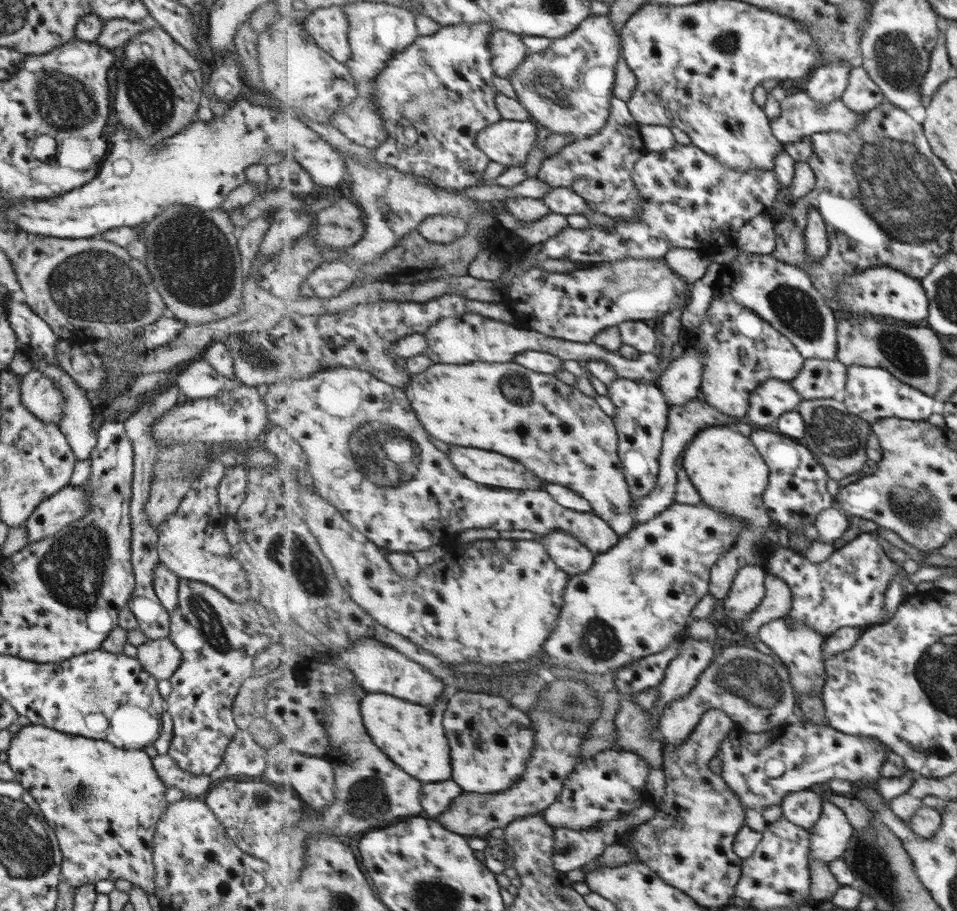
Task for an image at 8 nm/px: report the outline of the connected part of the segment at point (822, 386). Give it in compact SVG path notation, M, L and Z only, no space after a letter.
M807 359L802 373L791 383L798 388L804 401L838 398L846 390L847 368L837 359Z

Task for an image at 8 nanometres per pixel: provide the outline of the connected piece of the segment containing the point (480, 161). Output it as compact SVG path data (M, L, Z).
M480 22L478 25L459 23L451 25L450 27L441 27L434 35L423 36L419 35L418 40L414 42L409 48L403 50L402 53L397 53L390 60L387 61L387 66L374 78L373 91L374 102L378 103L378 110L381 110L382 119L387 123L387 133L389 138L373 153L374 158L382 164L388 164L398 168L405 174L414 174L419 176L426 176L436 182L441 188L464 189L475 185L479 185L483 180L483 172L487 170L491 159L481 148L478 147L477 138L483 130L497 124L501 121L502 113L498 109L496 96L498 91L493 85L493 76L497 74L494 72L492 66L492 54L490 51L490 36L494 33L495 28L490 22Z

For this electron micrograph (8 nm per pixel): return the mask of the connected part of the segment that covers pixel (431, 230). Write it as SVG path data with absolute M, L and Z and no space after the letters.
M433 215L417 228L427 241L445 244L456 241L468 232L468 220L453 215Z

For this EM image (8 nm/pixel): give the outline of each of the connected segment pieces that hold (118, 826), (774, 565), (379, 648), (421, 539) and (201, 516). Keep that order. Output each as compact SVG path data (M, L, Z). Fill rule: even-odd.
M30 724L21 727L16 733L12 734L8 749L4 752L7 755L6 763L13 771L14 780L31 795L31 798L34 798L39 811L41 811L41 815L44 817L45 823L52 830L52 834L56 838L61 854L60 876L69 886L76 889L79 886L87 884L94 885L99 880L108 879L114 882L115 880L121 879L131 882L135 887L143 889L147 894L153 894L155 890L151 857L151 852L153 852L153 834L155 832L155 824L159 822L159 818L165 812L166 802L163 796L166 786L153 770L151 759L142 749L125 750L113 746L110 742L105 742L104 740L73 736L47 728L46 726Z
M861 533L821 563L811 562L790 547L769 553L767 570L785 579L792 590L793 609L790 622L806 622L827 636L840 628L879 625L889 620L885 609L886 592L896 574L902 578L907 597L917 593L917 583L881 548L881 541L870 533Z
M375 638L360 640L340 656L347 664L347 668L356 675L358 683L369 693L393 694L409 702L430 706L435 705L446 691L447 684L427 667Z
M315 366L312 368L307 377L301 379L286 379L285 381L279 381L275 384L267 385L261 388L262 400L265 404L265 412L268 418L268 422L272 427L274 433L276 433L283 440L292 440L298 442L302 449L308 456L308 470L313 477L314 485L317 491L323 498L326 498L333 506L336 506L341 514L364 535L367 535L371 542L377 544L382 549L387 548L390 552L410 553L417 552L418 550L433 549L433 546L438 545L439 541L447 534L459 535L470 528L493 528L495 530L531 530L538 539L543 539L550 532L556 530L566 530L571 534L574 534L591 552L598 556L599 554L606 553L614 548L614 546L621 540L610 523L606 519L597 516L595 512L586 513L579 512L578 510L571 510L565 508L562 504L559 504L551 493L545 488L543 490L513 490L513 489L500 489L499 487L487 486L479 484L465 475L461 474L454 466L454 462L450 459L449 454L443 454L433 442L431 442L431 436L428 430L423 426L423 423L418 419L418 414L414 412L414 408L411 405L411 400L408 398L405 390L399 387L394 387L380 381L375 377L375 374L367 373L367 370L354 369L351 366L331 366L329 369Z
M217 460L193 478L177 508L156 527L158 562L178 578L207 583L223 596L238 603L247 601L252 583L240 562L230 554L230 546L222 533L223 519L218 509L217 485L224 476L225 466ZM245 572L245 574L243 574Z

